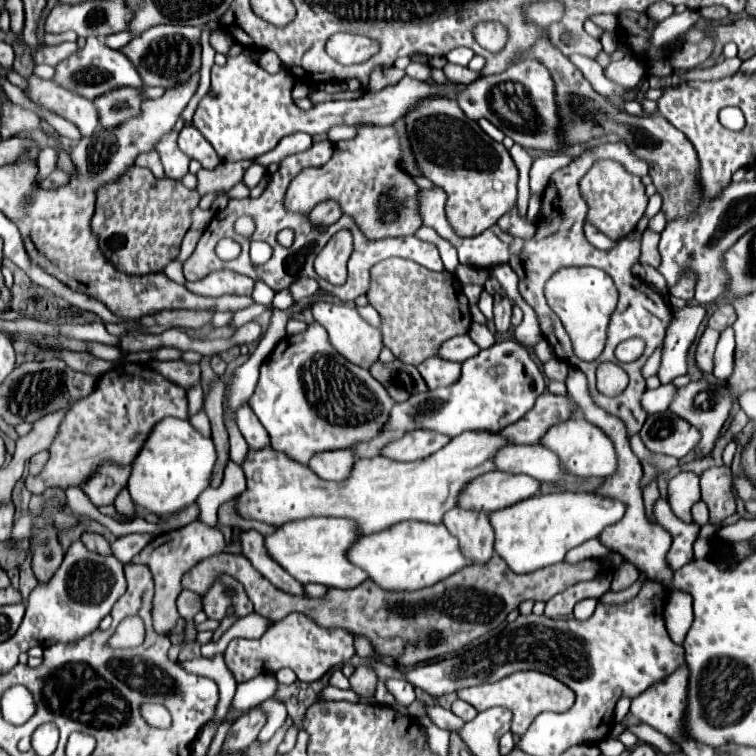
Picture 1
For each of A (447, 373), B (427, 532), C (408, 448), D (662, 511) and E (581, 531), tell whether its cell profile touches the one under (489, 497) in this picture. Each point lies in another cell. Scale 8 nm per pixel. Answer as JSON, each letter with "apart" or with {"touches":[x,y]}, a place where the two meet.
{"A":"apart","B":"apart","C":"apart","D":"apart","E":{"touches":[514,503]}}

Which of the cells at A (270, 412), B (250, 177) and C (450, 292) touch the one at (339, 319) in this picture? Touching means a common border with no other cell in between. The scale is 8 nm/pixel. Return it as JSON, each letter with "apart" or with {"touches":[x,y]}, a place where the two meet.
{"A":{"touches":[334,347]},"B":"apart","C":{"touches":[381,337]}}

